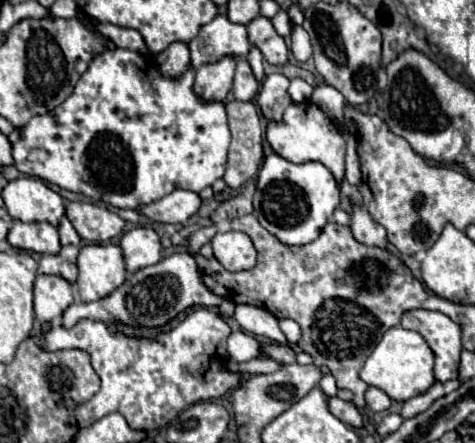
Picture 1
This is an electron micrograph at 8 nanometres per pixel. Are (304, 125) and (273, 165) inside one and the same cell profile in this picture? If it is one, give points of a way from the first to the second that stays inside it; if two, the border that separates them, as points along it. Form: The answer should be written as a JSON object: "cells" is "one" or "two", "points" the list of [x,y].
{"cells":"two","points":[[271,151],[282,156],[285,160],[293,162],[293,164],[302,164],[303,162],[310,161],[321,162],[333,173],[335,180],[340,183]]}

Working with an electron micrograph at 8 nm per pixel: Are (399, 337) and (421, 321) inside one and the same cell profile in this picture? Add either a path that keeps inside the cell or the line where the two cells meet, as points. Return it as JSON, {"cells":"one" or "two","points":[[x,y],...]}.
{"cells":"two","points":[[400,325],[407,330],[419,332],[427,341],[427,344],[429,344],[429,348],[431,348],[434,354],[434,377],[436,382]]}

